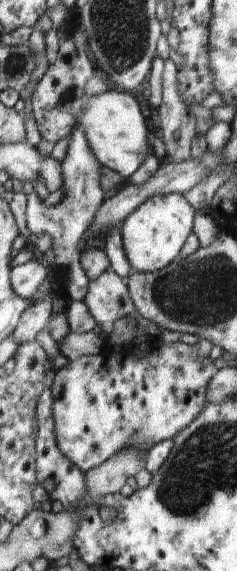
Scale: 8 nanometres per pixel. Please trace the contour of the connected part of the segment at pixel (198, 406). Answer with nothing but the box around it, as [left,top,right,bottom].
[49,337,217,475]

